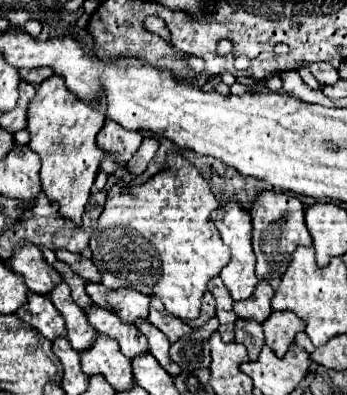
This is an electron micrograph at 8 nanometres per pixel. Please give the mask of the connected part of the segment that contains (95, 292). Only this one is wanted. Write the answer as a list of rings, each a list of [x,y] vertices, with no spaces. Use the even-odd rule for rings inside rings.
[[[86,282],[86,286],[90,296],[96,296],[92,298],[96,304],[116,312],[124,322],[134,324],[138,318],[148,318],[148,304],[150,304],[148,296],[132,292],[130,288],[118,288],[118,292],[110,292],[102,284]]]

